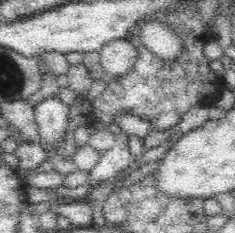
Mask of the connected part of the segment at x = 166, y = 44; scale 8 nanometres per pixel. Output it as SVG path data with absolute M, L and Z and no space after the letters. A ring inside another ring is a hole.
M151 19L141 27L142 44L152 54L163 61L173 61L181 54L181 39L164 20Z

